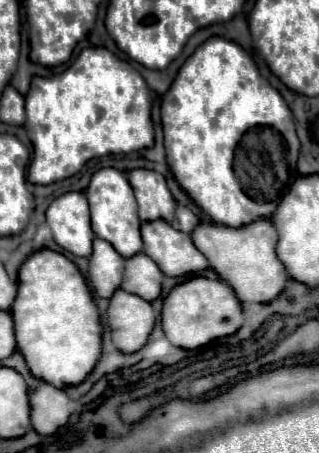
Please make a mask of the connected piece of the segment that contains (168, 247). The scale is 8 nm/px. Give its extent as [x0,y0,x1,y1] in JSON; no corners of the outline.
[141,219,209,277]

